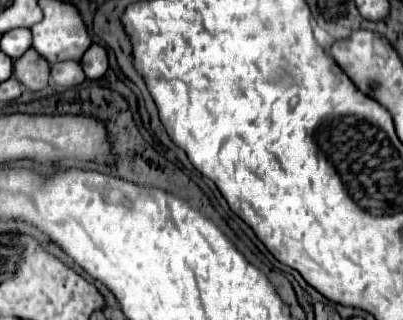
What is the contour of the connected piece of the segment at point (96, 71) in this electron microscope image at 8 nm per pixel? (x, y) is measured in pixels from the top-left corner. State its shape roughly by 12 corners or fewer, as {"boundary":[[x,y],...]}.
{"boundary":[[91,44],[81,58],[87,78],[101,78],[109,68],[105,48]]}

